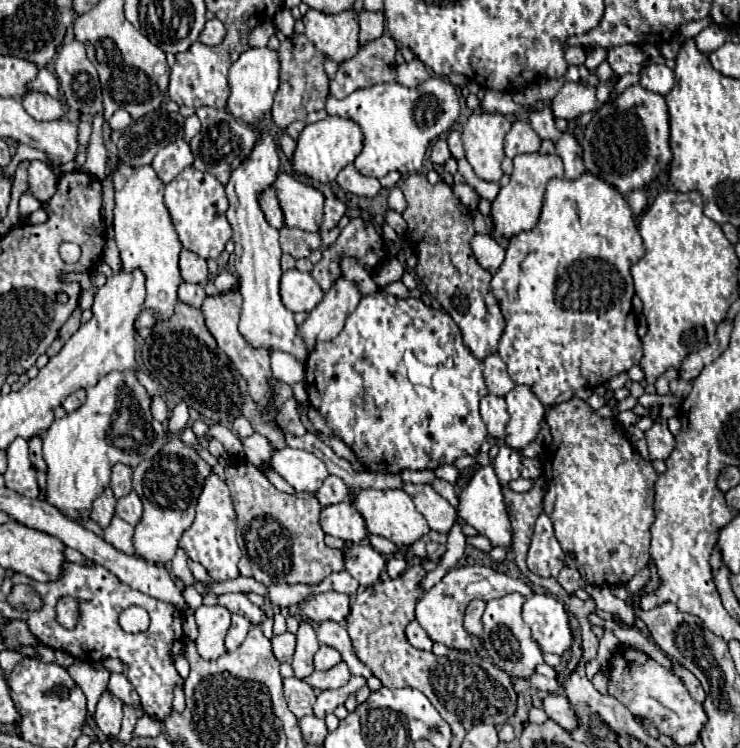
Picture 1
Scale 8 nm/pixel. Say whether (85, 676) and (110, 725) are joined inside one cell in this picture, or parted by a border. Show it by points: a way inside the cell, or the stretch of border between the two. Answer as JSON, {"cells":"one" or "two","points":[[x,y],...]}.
{"cells":"two","points":[[93,716],[95,715],[95,707],[97,701],[100,699],[102,692],[105,692],[107,689]]}

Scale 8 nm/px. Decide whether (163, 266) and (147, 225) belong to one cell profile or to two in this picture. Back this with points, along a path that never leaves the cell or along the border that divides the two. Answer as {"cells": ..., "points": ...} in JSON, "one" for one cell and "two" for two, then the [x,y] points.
{"cells":"one","points":[[153,246]]}

